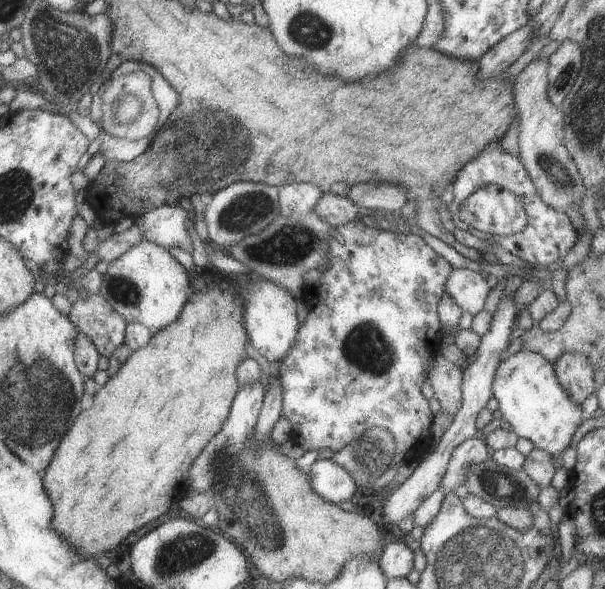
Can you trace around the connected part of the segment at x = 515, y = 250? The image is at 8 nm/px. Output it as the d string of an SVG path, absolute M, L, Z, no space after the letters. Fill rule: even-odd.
M514 131L510 134L510 137L506 137L508 140L502 146L500 146L500 142L498 144L488 144L488 148L484 152L475 160L472 160L470 164L466 164L457 173L452 185L454 200L448 205L450 215L452 215L452 221L456 228L470 232L477 238L498 245L516 258L520 258L535 266L547 267L558 259L562 260L570 252L578 242L578 234L566 213L556 211L542 201L541 195L538 194L538 190L534 187L533 181L530 179L522 162L519 158L511 156L508 150L506 150L506 144L513 139L513 134ZM489 185L495 185L504 191L509 191L519 199L527 214L528 222L523 232L511 236L492 236L492 234L484 234L484 232L468 226L460 219L461 203L474 194L474 192Z

